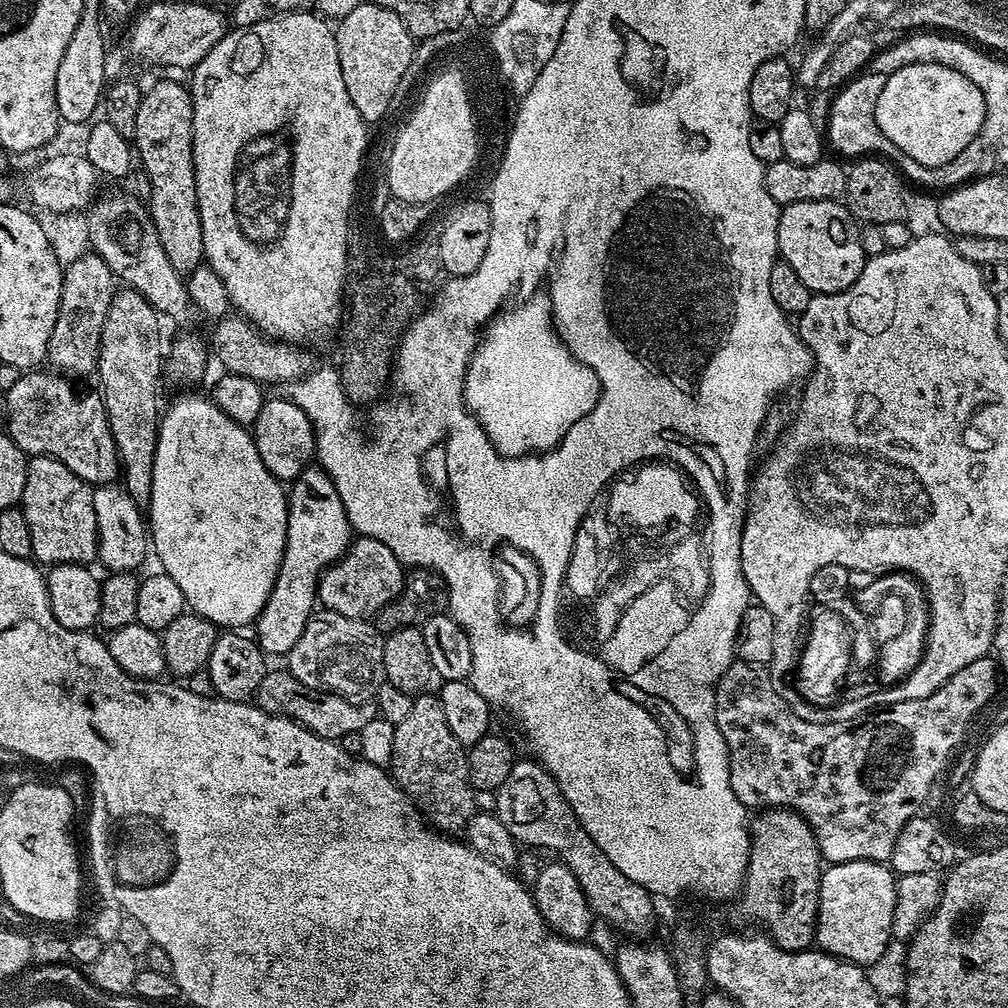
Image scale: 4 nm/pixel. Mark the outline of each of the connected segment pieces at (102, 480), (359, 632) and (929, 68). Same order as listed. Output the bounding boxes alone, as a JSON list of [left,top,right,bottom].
[[7,370,122,486],[286,610,384,698],[876,64,984,168]]

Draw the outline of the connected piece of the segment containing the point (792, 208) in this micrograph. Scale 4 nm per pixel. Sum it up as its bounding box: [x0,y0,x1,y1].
[776,200,866,294]

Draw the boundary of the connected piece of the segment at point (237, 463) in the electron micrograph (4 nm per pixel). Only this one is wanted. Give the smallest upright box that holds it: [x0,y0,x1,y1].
[150,395,288,630]

